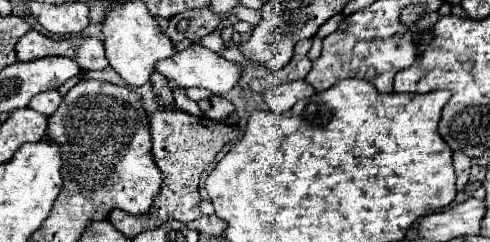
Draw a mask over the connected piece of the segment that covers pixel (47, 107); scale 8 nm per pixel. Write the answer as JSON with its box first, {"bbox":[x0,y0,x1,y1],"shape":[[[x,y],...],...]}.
{"bbox":[29,90,63,116],"shape":[[[47,90],[47,92],[41,92],[41,94],[37,94],[35,98],[31,98],[29,106],[31,106],[33,110],[45,114],[45,116],[51,116],[51,114],[59,108],[61,100],[63,100],[63,98],[61,98],[61,94],[59,94],[57,90]]]}

